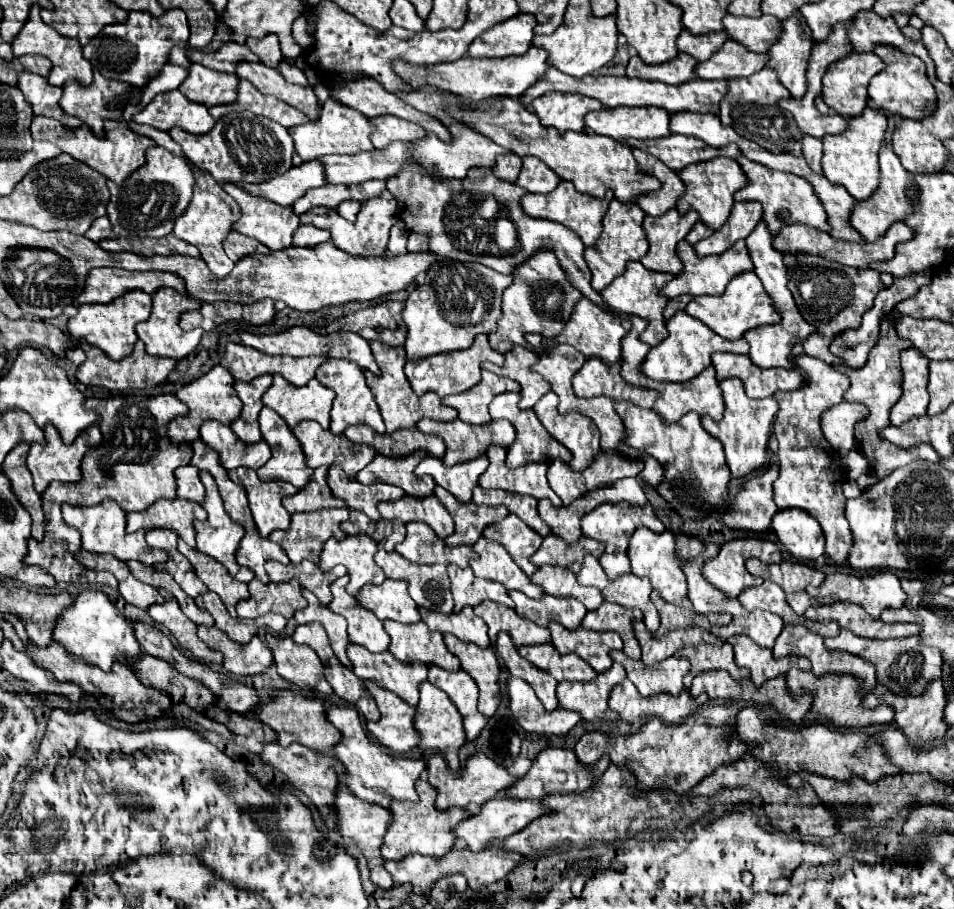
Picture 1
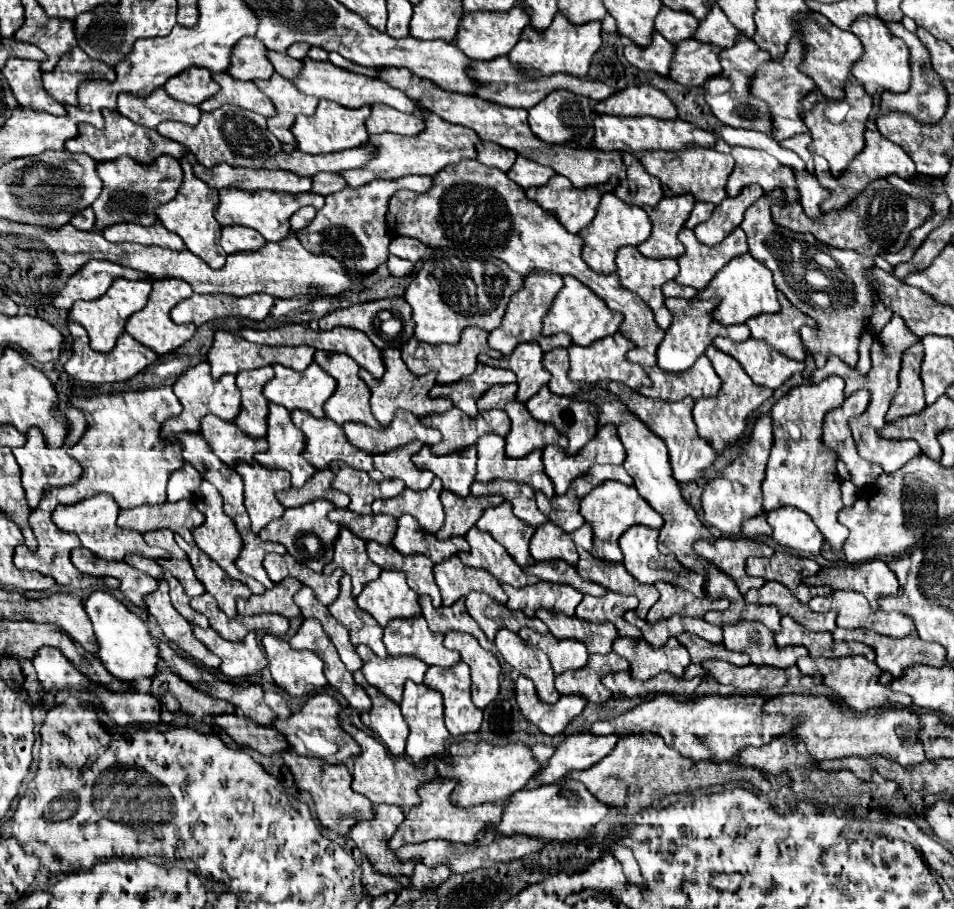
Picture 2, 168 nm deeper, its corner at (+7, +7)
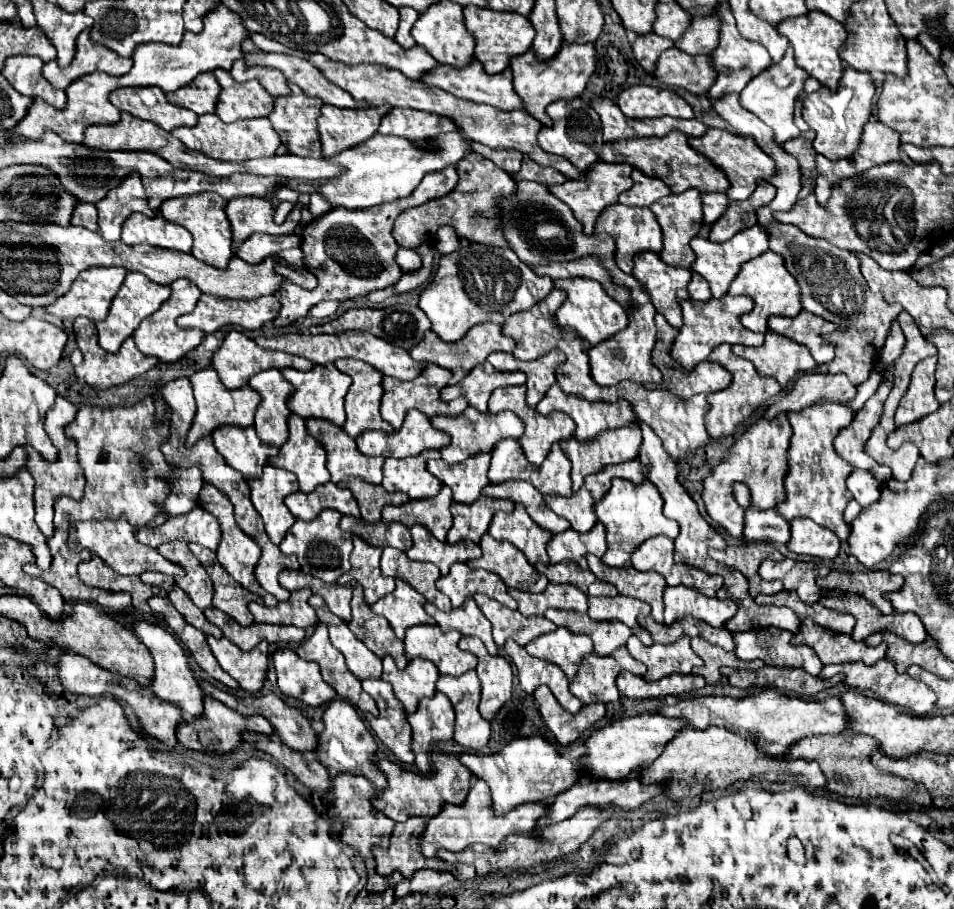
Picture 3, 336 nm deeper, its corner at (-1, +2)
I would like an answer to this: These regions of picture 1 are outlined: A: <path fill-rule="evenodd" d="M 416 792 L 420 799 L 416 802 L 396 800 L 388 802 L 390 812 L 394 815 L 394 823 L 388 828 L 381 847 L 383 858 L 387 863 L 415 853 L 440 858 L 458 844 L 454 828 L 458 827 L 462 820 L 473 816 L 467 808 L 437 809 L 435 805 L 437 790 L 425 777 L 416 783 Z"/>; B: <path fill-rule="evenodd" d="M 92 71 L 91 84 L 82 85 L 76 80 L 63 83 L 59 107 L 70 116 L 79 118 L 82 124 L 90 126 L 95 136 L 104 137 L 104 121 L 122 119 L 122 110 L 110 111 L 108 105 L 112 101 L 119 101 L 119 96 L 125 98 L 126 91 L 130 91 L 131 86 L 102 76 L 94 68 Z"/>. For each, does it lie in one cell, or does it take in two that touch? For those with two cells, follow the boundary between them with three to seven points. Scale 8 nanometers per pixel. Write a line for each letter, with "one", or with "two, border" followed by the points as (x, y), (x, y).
A: one
B: one

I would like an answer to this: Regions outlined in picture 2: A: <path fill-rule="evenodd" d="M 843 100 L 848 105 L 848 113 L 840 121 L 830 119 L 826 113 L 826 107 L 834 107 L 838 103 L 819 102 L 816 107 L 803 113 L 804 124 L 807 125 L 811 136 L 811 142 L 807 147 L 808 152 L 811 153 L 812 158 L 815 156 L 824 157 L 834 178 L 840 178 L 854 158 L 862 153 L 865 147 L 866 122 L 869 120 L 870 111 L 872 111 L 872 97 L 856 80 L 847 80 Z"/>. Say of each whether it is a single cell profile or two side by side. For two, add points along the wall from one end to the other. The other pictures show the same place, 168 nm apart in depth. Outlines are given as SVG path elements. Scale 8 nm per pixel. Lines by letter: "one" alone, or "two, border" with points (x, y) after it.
A: one

